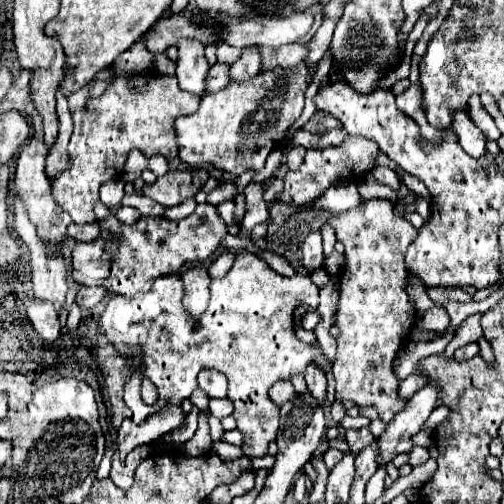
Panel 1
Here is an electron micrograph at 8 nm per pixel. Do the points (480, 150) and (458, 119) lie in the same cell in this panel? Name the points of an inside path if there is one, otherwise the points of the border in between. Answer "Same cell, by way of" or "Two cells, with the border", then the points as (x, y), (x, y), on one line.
Same cell, by way of (467, 135)

